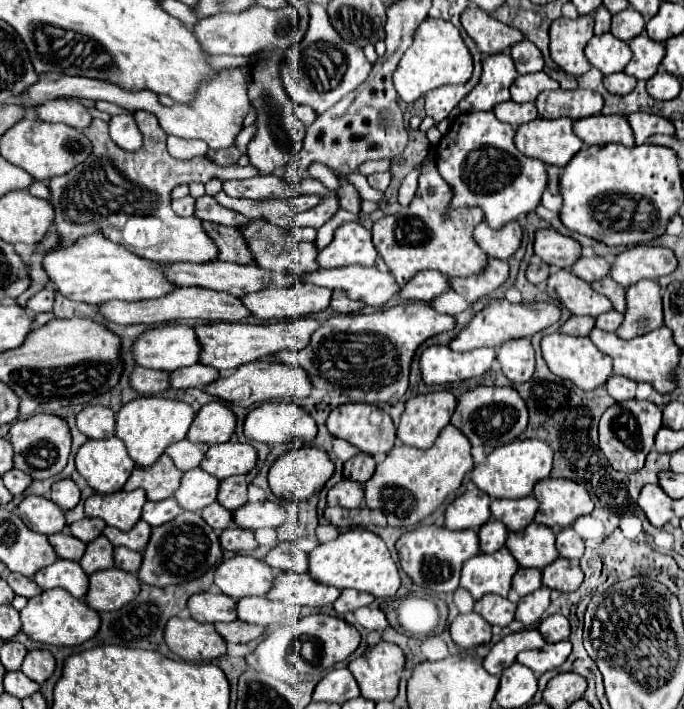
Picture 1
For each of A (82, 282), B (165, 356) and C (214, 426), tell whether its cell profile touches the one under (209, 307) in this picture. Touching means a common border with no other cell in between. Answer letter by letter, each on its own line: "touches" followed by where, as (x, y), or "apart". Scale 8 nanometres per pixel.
A: touches (139, 300)
B: touches (167, 323)
C: apart

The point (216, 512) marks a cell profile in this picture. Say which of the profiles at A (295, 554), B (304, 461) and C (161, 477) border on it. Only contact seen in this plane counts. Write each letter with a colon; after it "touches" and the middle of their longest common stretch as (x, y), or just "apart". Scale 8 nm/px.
A: apart
B: apart
C: apart

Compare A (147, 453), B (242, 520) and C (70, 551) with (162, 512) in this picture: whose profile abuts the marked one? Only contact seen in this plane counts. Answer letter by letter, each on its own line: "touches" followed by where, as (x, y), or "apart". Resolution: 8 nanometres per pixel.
A: apart
B: apart
C: apart

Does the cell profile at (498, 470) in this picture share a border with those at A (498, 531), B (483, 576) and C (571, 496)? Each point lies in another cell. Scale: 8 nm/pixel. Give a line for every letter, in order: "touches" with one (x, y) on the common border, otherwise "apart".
A: apart
B: apart
C: touches (537, 482)

